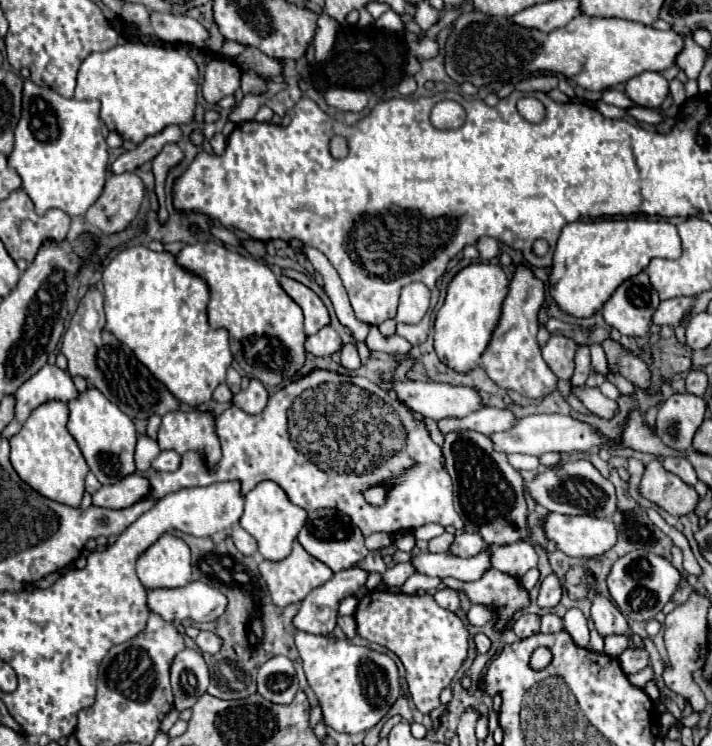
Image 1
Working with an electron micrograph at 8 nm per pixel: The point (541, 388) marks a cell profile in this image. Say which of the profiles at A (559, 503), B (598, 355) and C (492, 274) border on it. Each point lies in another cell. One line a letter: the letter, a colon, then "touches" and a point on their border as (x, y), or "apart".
A: apart
B: apart
C: touches (497, 323)

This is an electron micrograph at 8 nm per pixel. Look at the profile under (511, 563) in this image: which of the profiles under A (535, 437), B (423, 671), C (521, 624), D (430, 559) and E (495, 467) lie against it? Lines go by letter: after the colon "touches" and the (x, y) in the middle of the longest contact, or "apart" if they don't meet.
A: apart
B: apart
C: apart
D: touches (490, 556)
E: touches (509, 543)

